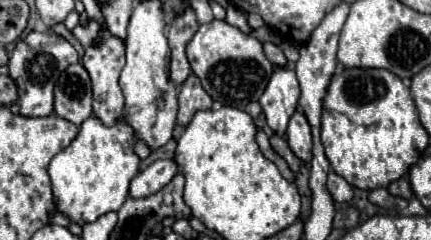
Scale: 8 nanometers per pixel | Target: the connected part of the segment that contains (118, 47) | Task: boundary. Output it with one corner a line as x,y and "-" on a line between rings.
89,21
89,27
79,27
77,25
73,35
85,47
83,67
89,71
91,83
93,83
93,115
105,125
115,125
123,119
123,109
125,109
125,101
123,101
123,95
121,95
121,89
119,89
119,75
121,75
121,69
125,67
125,47
119,39
109,35
109,31
103,33
103,43
95,45
95,39
101,33
99,33
99,25
93,23
93,21

